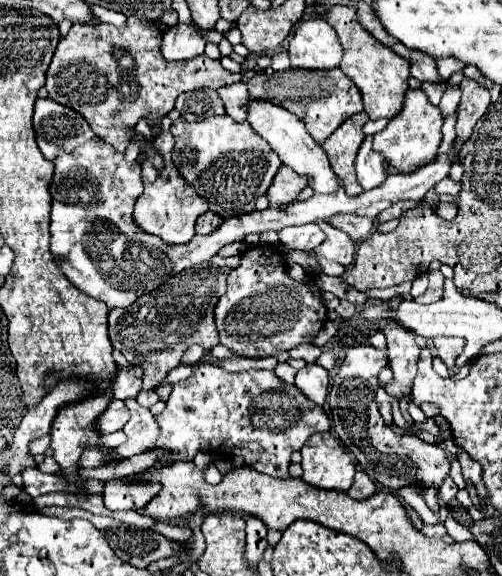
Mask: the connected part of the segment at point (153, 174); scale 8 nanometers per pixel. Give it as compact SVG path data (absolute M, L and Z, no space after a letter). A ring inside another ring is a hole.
M159 132L153 138L153 150L163 156L163 168L157 169L149 158L141 160L142 180L145 192L139 196L135 204L135 224L143 228L147 234L155 234L163 238L169 244L185 244L193 238L195 234L195 222L199 214L205 214L209 210L209 204L205 198L197 194L197 190L187 184L187 180L179 174L177 166L171 160L173 152L173 136L171 132Z

